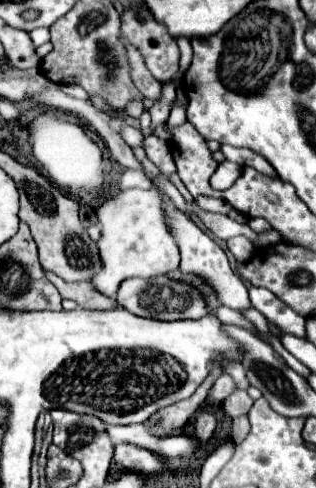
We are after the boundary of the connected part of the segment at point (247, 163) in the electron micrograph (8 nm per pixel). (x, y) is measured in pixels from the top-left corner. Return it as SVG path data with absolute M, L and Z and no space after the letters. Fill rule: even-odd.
M223 145L221 151L225 153L225 157L227 157L229 161L235 161L235 163L239 163L239 165L243 165L243 167L253 167L255 171L259 171L259 173L263 173L263 175L277 177L275 169L273 169L261 155L253 153L251 149L237 149L237 147L231 147L231 145Z

